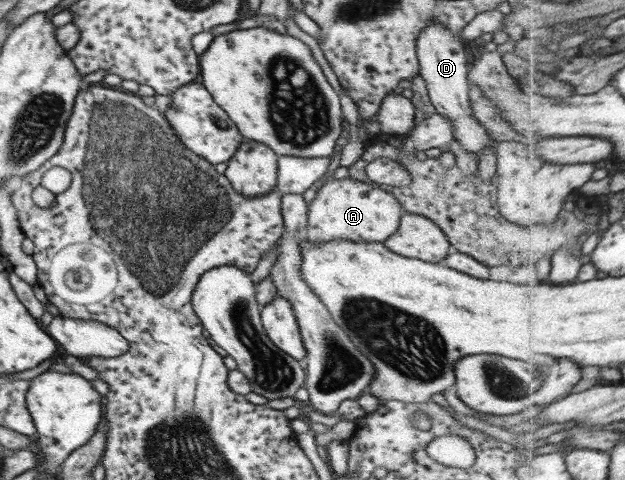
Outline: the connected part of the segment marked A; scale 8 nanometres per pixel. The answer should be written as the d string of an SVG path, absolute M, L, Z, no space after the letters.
M346 177L329 179L308 206L307 240L322 243L333 239L384 243L399 228L404 208L385 188Z

